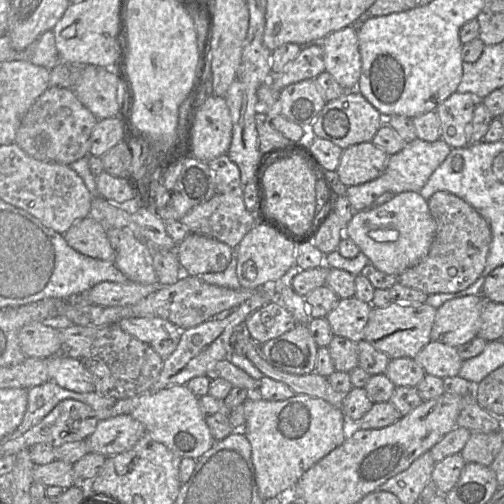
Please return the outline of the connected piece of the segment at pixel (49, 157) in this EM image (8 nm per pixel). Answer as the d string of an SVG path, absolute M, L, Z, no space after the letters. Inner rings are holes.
M49 87L25 114L15 143L37 160L70 165L89 155L89 138L98 120L79 101L73 89Z

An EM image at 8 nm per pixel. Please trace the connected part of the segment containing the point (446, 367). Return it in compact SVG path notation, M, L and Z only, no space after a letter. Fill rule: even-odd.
M430 341L414 359L426 374L442 379L457 376L464 361L456 347L439 341Z

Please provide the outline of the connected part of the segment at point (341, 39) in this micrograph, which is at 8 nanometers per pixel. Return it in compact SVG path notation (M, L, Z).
M357 25L333 32L322 40L325 71L330 73L341 87L356 90L361 75L361 56Z

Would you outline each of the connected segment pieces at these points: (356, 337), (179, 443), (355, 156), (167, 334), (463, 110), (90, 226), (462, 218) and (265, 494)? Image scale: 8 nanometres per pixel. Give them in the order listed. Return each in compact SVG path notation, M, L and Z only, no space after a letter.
M357 297L340 299L325 317L334 336L347 338L355 343L364 339L364 329L373 306Z
M170 385L138 396L139 404L130 415L143 424L146 434L174 454L197 460L216 443L202 415L199 398L186 385Z
M362 142L344 149L336 170L346 186L356 186L374 180L383 174L389 155L372 142Z
M159 317L125 318L117 325L126 333L148 344L163 360L176 349L182 331Z
M455 92L435 109L440 120L441 139L451 148L468 145L469 125L479 102L482 101L470 93Z
M87 216L75 222L64 233L64 238L81 254L114 262L116 254L109 242L107 229L92 217Z
M446 191L432 194L428 199L428 208L436 222L436 234L430 250L417 265L397 276L398 283L427 295L465 290L485 268L492 241L490 226L470 204Z
M295 394L281 401L268 401L250 395L244 402L245 425L242 431L251 445L259 495L265 501L286 497L301 476L342 445L351 429L341 408L323 399Z

